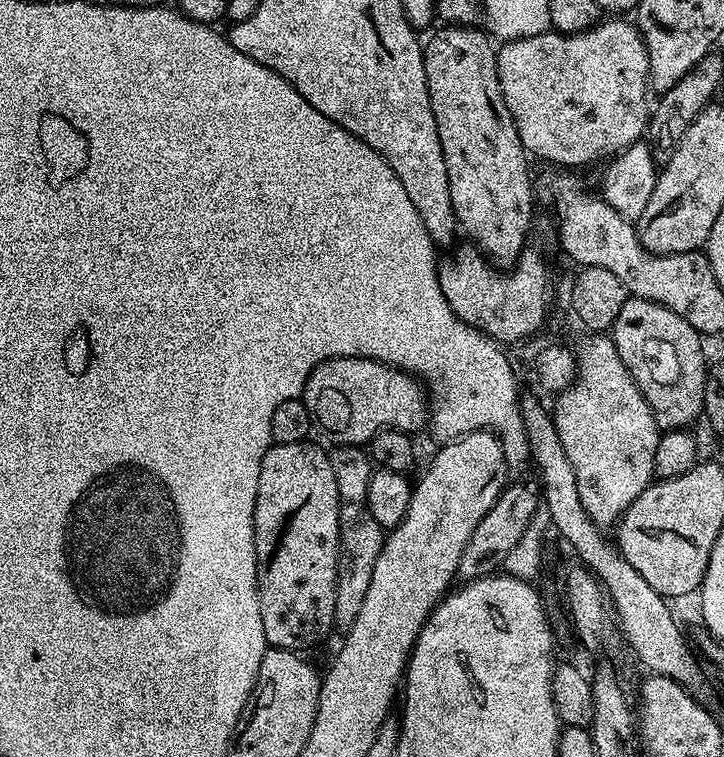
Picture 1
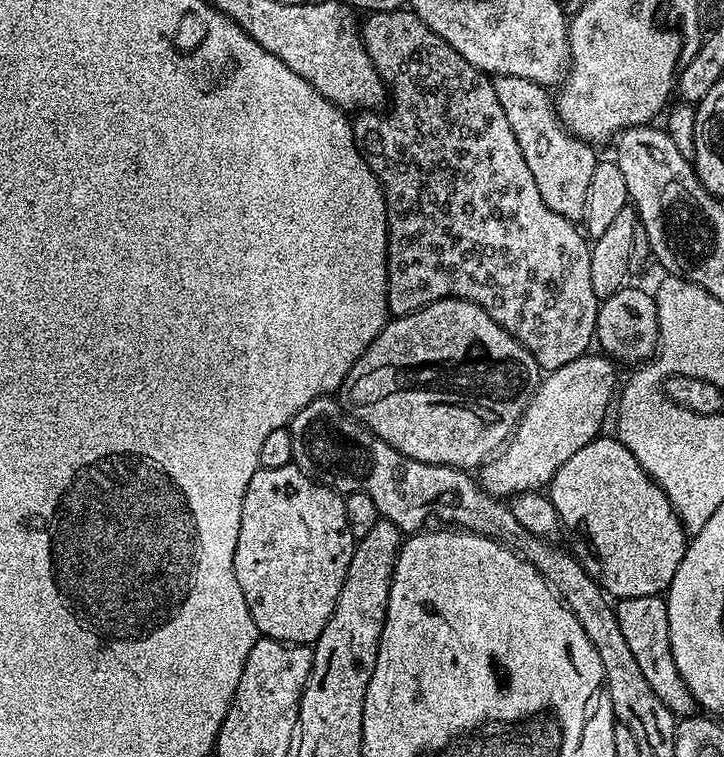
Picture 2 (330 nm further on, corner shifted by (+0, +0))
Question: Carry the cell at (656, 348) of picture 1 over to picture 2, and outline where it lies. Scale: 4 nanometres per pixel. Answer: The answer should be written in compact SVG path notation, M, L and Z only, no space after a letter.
M626 286L618 290L618 294L599 301L594 340L598 348L600 344L599 351L613 361L621 365L624 363L639 366L655 356L656 343L660 341L660 331L655 295L651 291L643 292L640 288L632 287Z

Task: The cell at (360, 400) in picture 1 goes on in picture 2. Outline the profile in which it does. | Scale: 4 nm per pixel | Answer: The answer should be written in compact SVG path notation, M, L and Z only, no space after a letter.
M439 300L430 306L426 306L421 312L411 312L408 316L397 316L389 319L384 329L374 338L374 342L354 362L354 366L348 372L342 387L338 392L338 399L344 405L344 411L353 416L360 424L365 424L378 438L382 438L394 450L414 458L418 462L427 464L445 464L451 468L476 470L481 467L497 450L504 447L512 438L522 414L528 408L536 388L540 385L542 370L534 362L530 350L522 346L509 332L502 330L486 310L482 310L477 304L468 300Z

